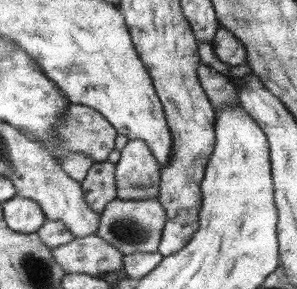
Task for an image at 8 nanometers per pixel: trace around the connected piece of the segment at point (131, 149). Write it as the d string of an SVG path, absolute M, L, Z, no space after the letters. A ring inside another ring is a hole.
M129 140L120 150L119 161L115 164L115 187L117 198L122 200L156 199L161 181L161 164L154 158L149 146L142 140Z

